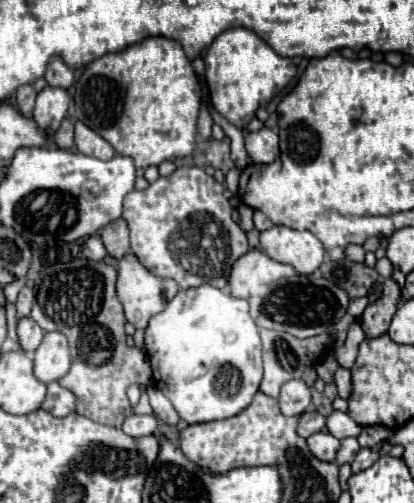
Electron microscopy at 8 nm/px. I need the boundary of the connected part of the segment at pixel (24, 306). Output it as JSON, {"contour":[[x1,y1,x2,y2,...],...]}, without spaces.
{"contour":[[24,286,18,294,18,302,16,302,16,316,18,320,24,318,24,316,30,316,30,310,32,310,32,304,34,304,34,292]]}

